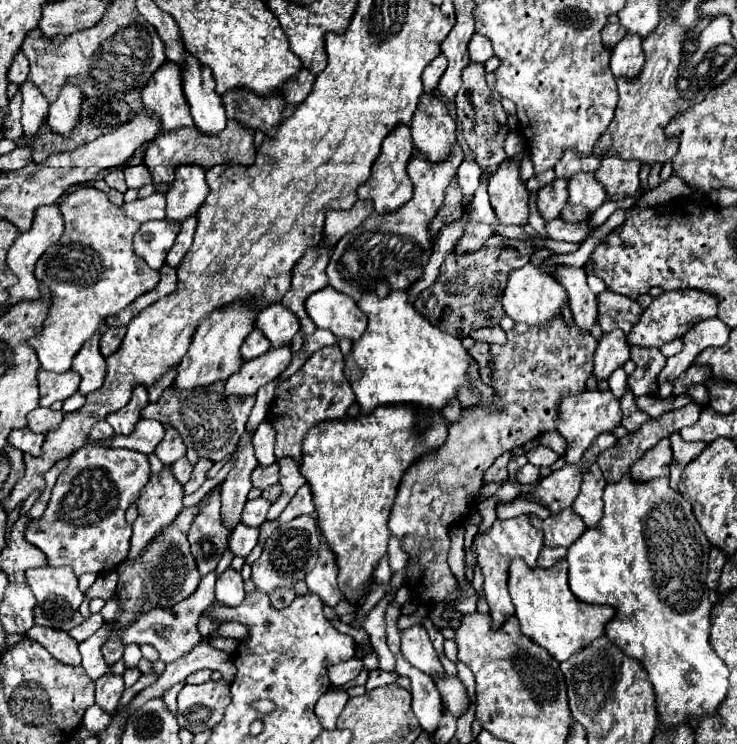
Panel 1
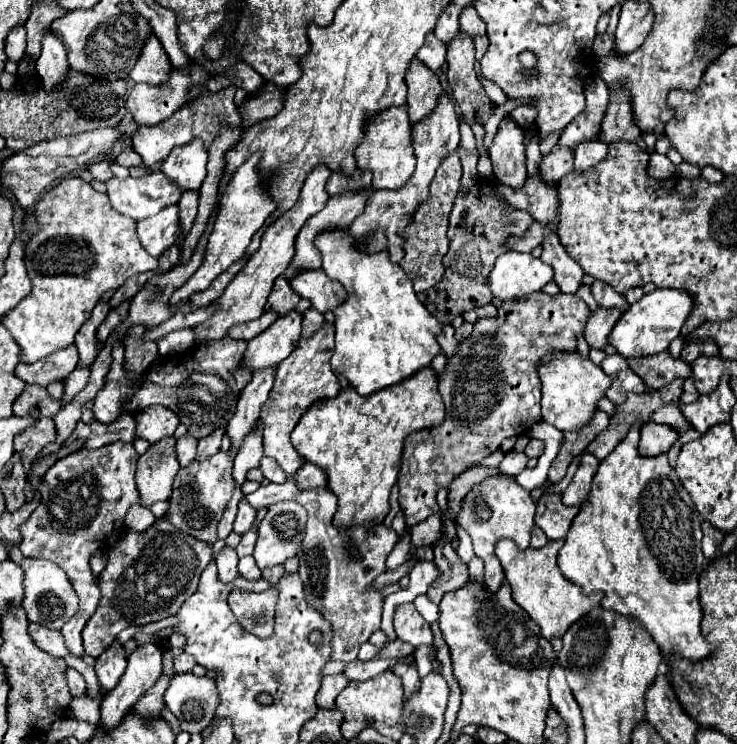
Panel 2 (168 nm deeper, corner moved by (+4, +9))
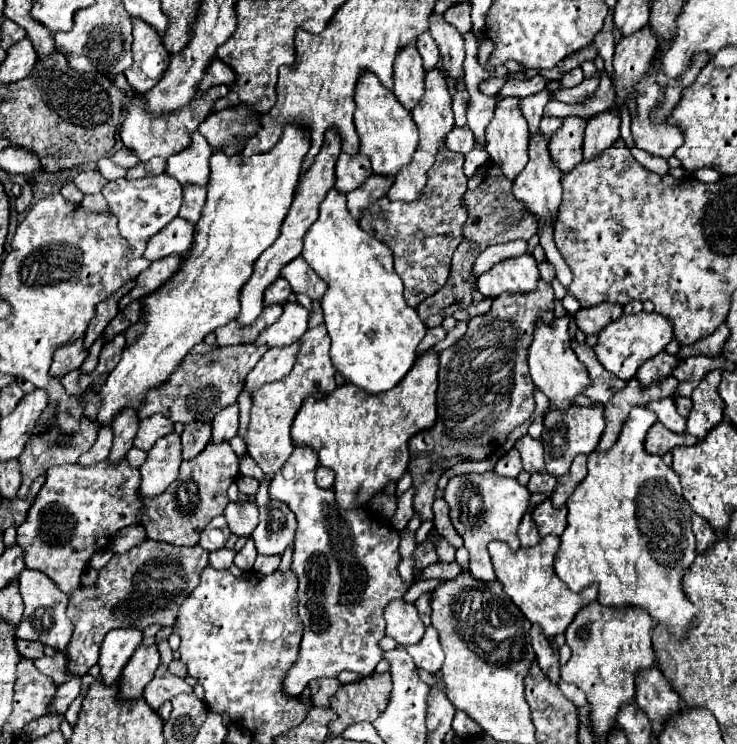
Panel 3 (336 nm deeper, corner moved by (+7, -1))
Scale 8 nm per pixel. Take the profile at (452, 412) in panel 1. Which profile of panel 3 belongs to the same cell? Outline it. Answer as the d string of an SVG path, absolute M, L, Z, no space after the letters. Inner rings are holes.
M457 322L457 326L451 330L451 332L447 332L447 338L441 342L441 344L437 344L437 346L433 347L433 350L437 352L437 354L443 352L445 348L449 348L449 346L453 346L455 342L459 342L461 338L463 338L463 334L465 334L465 330L467 330L467 322Z

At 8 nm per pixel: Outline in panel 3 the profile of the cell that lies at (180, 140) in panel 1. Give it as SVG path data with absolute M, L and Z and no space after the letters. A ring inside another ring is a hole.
M213 88L207 94L195 98L189 106L181 108L175 114L169 114L165 120L163 118L153 118L143 110L143 102L135 96L131 100L131 104L127 106L127 116L125 122L121 126L121 140L125 144L125 148L129 148L131 152L135 152L139 156L139 160L143 164L147 164L153 156L161 156L161 158L169 158L181 150L185 150L191 144L191 134L197 132L199 124L205 122L205 118L211 114L213 104L217 102L217 98L221 98L221 88Z

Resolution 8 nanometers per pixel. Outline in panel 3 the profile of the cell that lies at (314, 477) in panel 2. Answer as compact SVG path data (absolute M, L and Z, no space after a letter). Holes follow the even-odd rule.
M317 468L315 472L315 480L317 480L317 486L321 488L331 488L333 486L333 480L335 480L335 472L329 470L329 468Z

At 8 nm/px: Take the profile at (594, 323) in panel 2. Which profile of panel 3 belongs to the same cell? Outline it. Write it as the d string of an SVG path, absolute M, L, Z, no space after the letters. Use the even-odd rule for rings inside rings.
M597 304L591 308L581 308L575 314L575 322L585 336L599 334L607 324L619 320L623 308L619 304Z

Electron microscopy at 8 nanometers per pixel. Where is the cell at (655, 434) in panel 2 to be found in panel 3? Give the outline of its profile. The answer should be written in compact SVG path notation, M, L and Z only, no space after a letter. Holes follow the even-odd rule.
M655 422L655 424L649 428L649 432L647 432L647 438L645 438L645 452L663 456L663 454L671 452L671 450L677 448L677 446L693 446L695 442L697 442L695 436L669 432L663 424L657 424L657 422Z

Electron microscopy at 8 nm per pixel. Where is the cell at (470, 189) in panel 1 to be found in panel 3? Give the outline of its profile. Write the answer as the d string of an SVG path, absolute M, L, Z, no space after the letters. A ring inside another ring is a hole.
M457 88L457 94L455 94L455 98L453 98L453 114L455 114L455 126L459 126L459 128L463 128L465 124L467 124L467 120L465 120L465 96L467 96L467 92L461 92L461 88Z

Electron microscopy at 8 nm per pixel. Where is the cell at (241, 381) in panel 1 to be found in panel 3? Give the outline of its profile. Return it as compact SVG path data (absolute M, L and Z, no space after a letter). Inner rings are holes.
M297 302L285 304L281 318L269 328L265 328L265 332L261 332L255 346L285 348L295 344L307 330L307 318L309 318L309 312L301 304Z

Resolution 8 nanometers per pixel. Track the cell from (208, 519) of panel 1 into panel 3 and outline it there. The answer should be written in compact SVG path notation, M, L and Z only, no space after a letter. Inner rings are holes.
M225 442L225 444L207 444L207 448L199 456L195 456L189 462L183 462L181 470L179 470L179 478L161 496L155 496L153 500L141 498L145 502L145 514L143 514L141 524L147 530L147 538L169 542L169 544L175 544L175 546L197 546L199 544L199 534L205 530L205 526L215 516L223 514L225 506L229 504L225 492L231 486L231 482L235 482L235 478L239 476L239 460L241 458Z

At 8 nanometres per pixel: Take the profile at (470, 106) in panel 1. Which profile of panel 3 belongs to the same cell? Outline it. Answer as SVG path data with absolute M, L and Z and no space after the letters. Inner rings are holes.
M431 16L429 32L441 50L441 60L443 60L445 72L457 84L457 80L463 76L463 60L465 60L463 36L451 24L447 24L445 18L437 20L437 16Z

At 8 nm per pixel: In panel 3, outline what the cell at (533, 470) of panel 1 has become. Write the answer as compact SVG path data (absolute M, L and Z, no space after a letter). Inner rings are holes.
M511 448L495 466L495 472L499 476L507 476L507 478L517 478L521 474L523 466L521 466L521 458L519 452L515 448Z

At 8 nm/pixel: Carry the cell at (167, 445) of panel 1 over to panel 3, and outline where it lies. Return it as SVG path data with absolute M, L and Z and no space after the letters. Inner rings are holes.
M153 414L153 416L143 418L143 420L139 422L139 432L137 432L137 436L135 436L133 446L139 448L139 450L149 452L159 438L163 438L163 436L167 436L167 434L171 434L171 432L173 432L173 422L169 422L169 420L167 420L165 416L161 416L161 414Z

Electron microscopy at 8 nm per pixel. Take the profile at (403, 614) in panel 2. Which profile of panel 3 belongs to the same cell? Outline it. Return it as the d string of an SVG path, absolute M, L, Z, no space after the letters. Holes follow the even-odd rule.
M401 598L389 602L385 608L385 620L387 636L391 636L399 646L413 646L421 642L425 626L413 604L407 604Z

